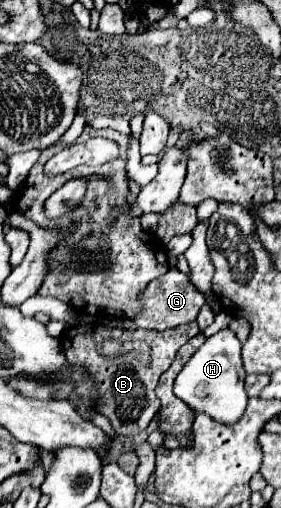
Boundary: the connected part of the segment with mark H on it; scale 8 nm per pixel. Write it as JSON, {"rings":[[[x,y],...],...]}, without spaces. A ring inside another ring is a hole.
{"rings":[[[222,329],[208,337],[206,343],[190,357],[174,381],[174,395],[180,397],[194,413],[208,413],[214,421],[234,425],[246,411],[248,395],[244,389],[242,343],[232,329]]]}

